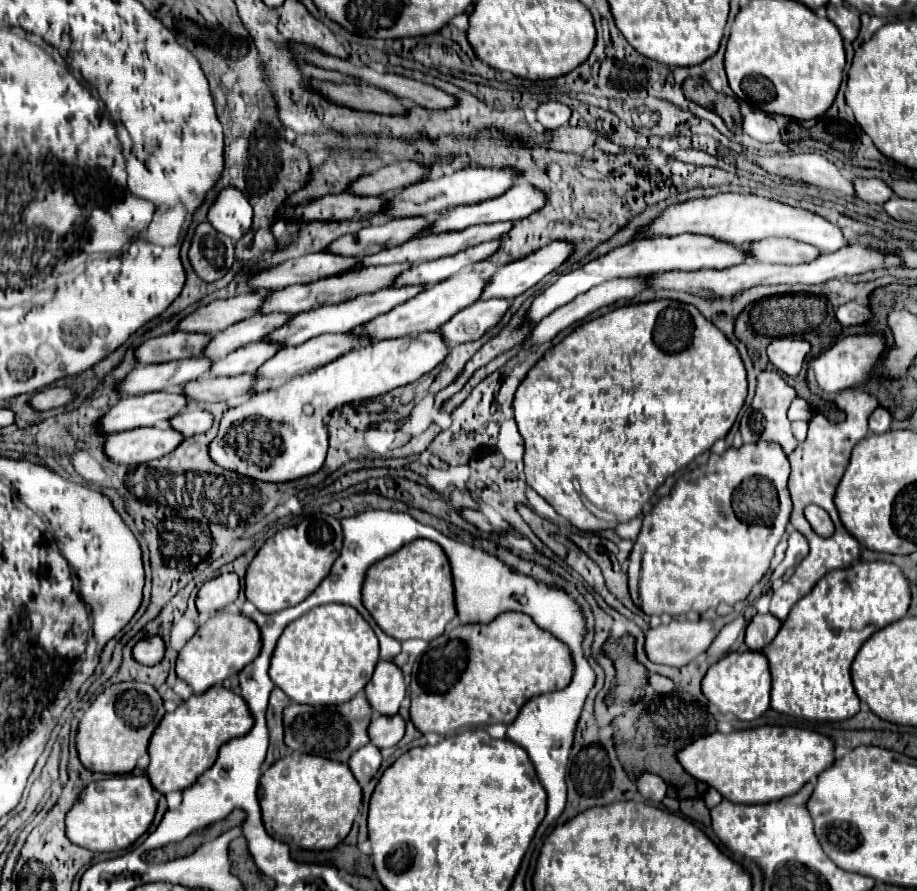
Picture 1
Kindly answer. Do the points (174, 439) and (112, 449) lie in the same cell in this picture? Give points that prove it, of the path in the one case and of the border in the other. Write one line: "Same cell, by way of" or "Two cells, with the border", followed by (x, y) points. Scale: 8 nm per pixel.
Same cell, by way of (127, 450)

